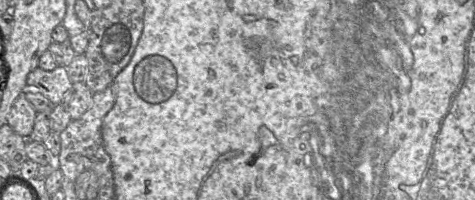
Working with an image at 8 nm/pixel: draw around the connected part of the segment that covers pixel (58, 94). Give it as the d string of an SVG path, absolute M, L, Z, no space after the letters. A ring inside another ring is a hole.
M57 66L50 71L37 67L27 77L27 88L39 90L52 105L62 103L72 83L68 76L67 67L64 66Z

